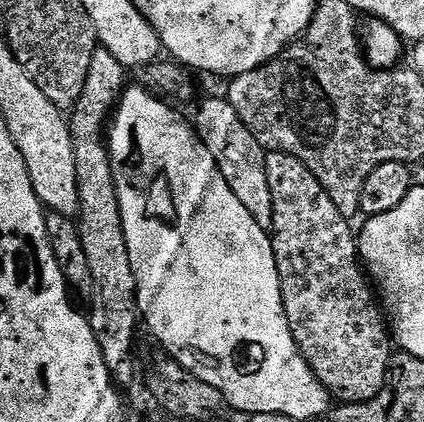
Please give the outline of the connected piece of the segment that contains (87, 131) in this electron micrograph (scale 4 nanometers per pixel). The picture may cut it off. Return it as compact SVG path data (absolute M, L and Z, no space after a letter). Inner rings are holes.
M99 48L88 67L88 80L84 92L74 109L69 111L70 135L76 152L76 184L80 190L82 209L78 230L82 233L84 256L92 267L94 291L88 299L90 327L102 349L104 364L119 387L134 382L134 333L140 330L138 289L128 260L128 244L124 240L124 224L120 216L120 200L116 196L114 169L110 163L108 123L117 107L122 91L127 89L127 67L112 56L112 52Z

